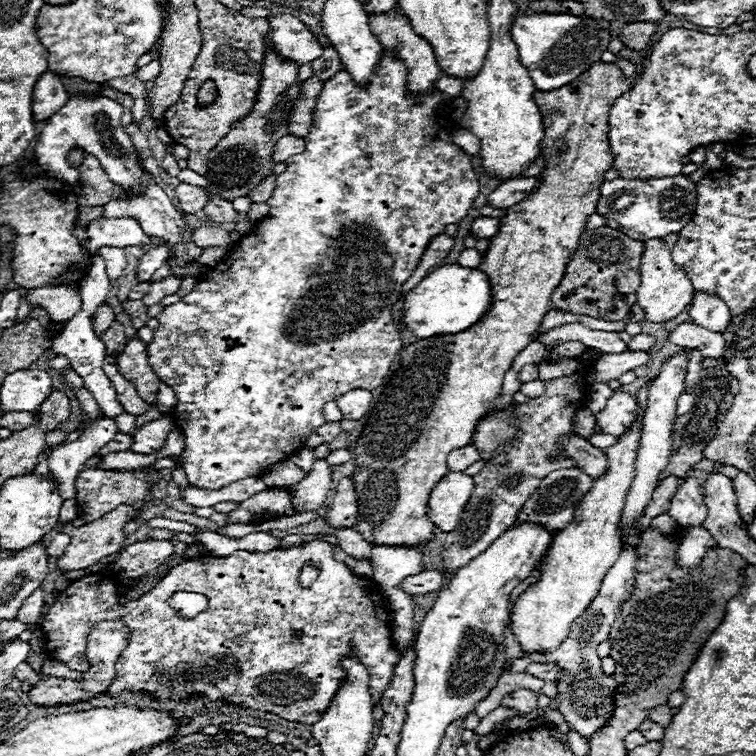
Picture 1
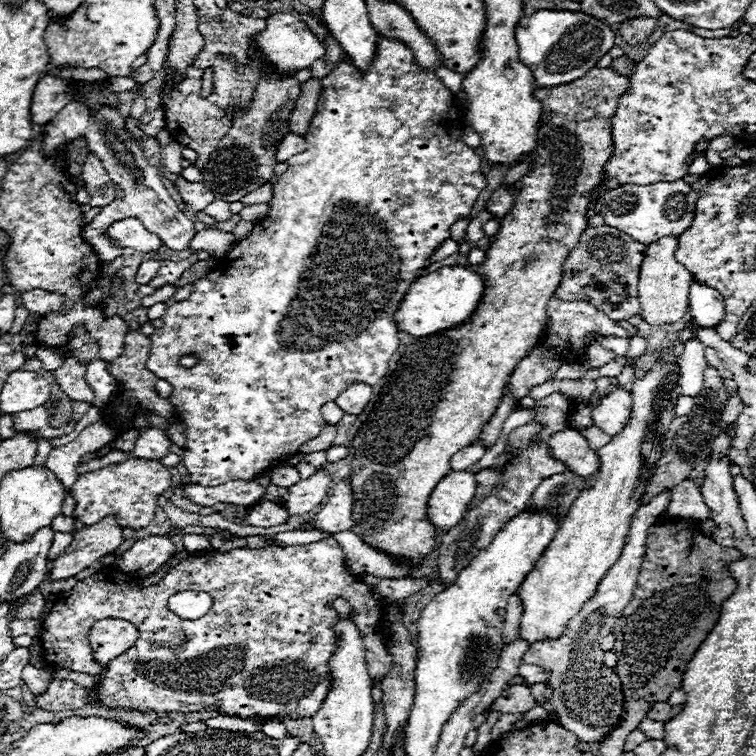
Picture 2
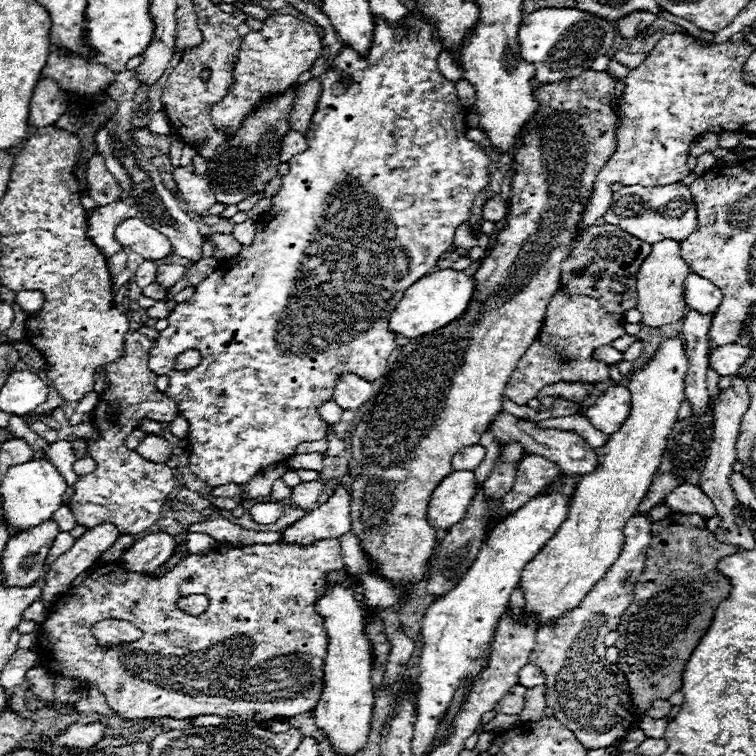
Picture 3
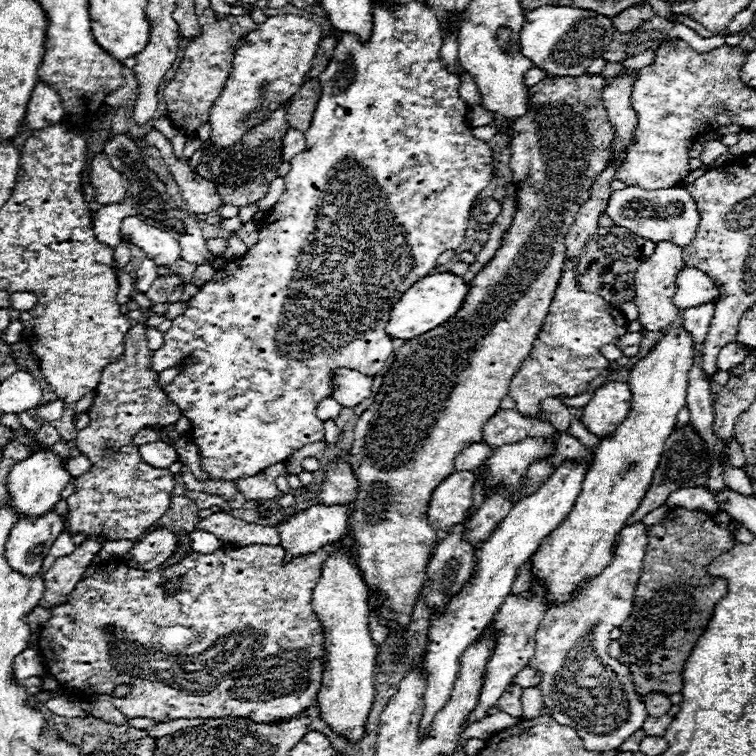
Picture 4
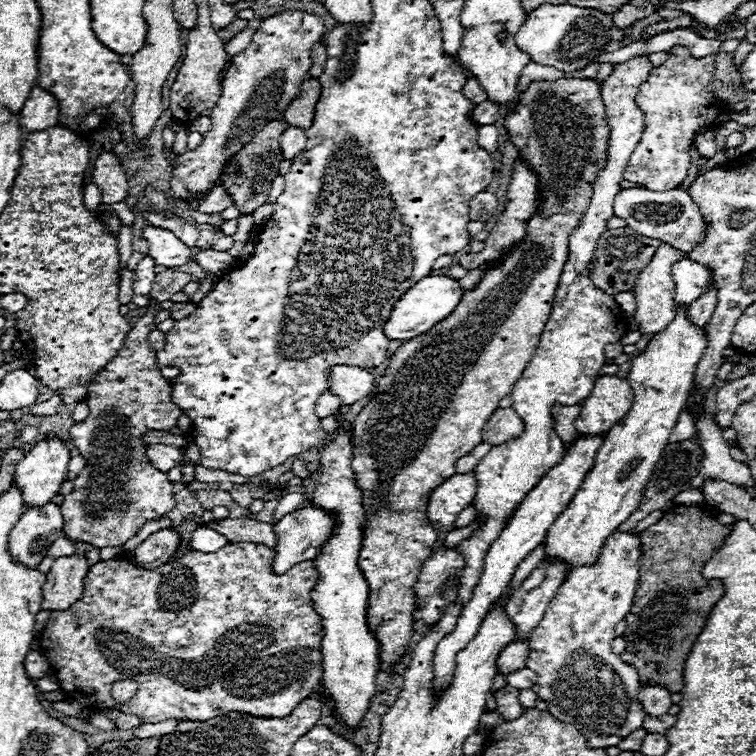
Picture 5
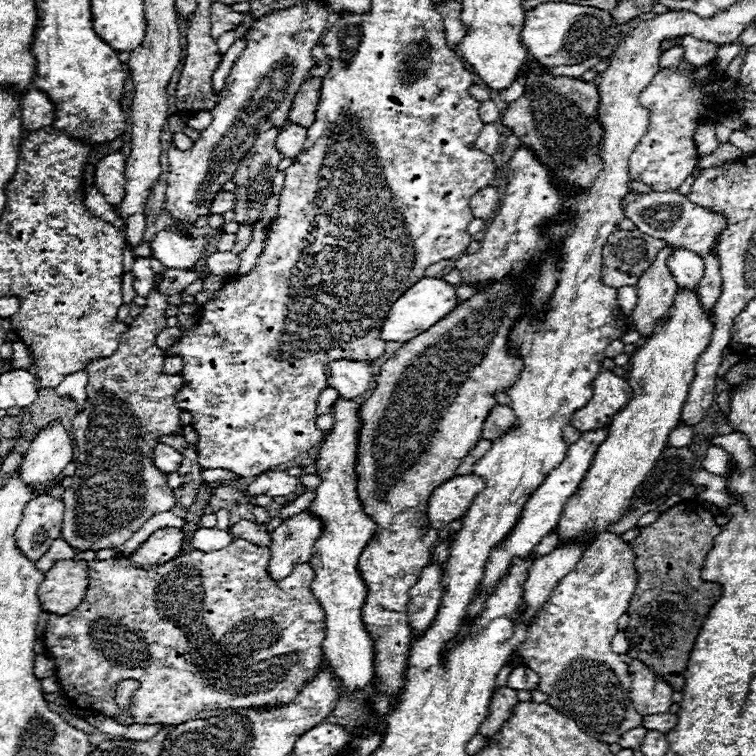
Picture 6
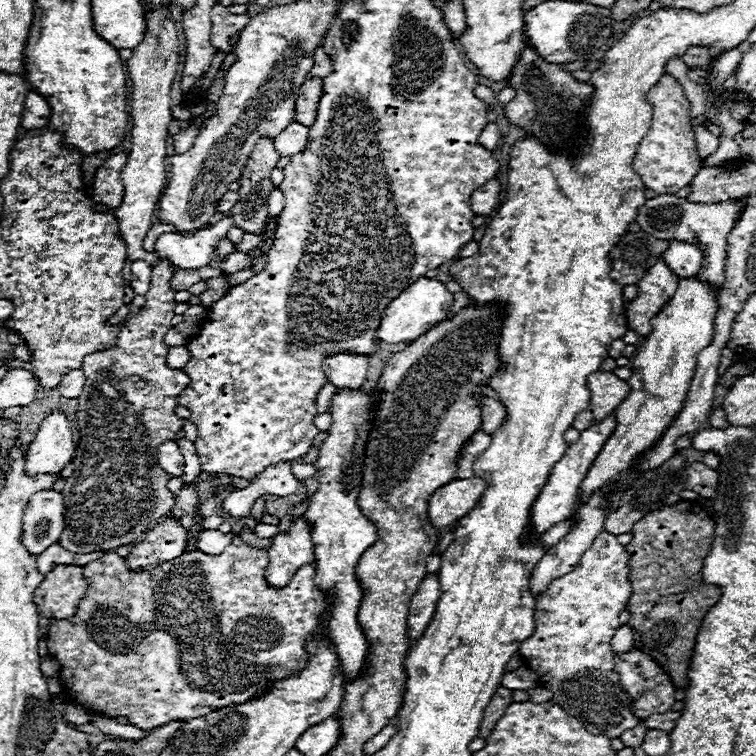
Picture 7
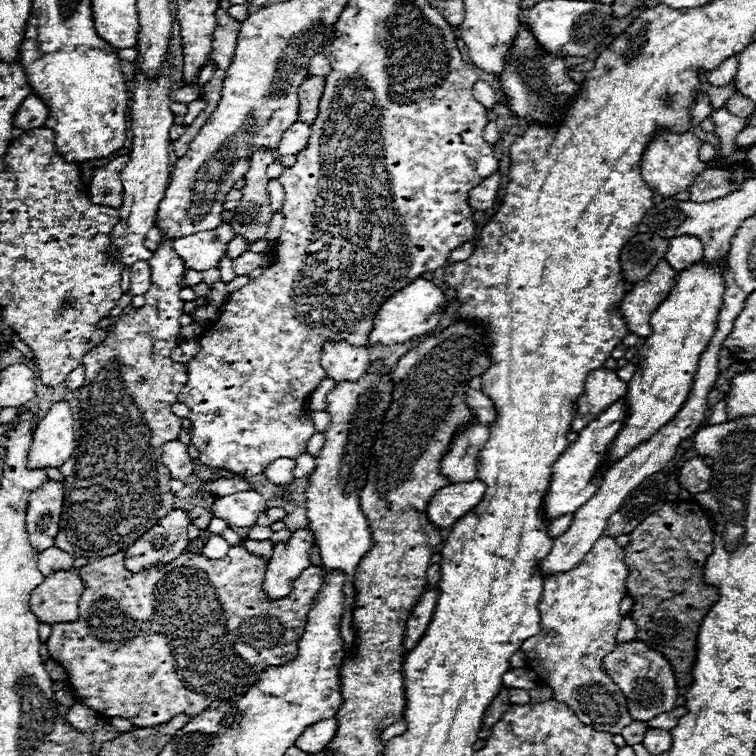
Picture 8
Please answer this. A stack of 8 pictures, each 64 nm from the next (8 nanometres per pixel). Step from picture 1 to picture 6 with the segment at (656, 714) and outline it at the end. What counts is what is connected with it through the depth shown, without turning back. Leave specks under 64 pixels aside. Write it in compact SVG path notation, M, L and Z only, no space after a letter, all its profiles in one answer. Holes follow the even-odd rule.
M624 656L624 660L632 676L630 696L636 710L642 716L648 716L648 712L668 712L672 706L672 686L666 684L662 676L654 674L642 660L630 656Z

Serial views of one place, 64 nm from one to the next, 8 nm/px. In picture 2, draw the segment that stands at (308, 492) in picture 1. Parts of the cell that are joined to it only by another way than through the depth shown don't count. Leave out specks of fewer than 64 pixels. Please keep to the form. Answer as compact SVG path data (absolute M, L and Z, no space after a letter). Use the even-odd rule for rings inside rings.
M324 468L316 470L314 476L308 480L300 480L298 484L290 486L290 498L284 504L288 514L304 514L316 510L320 504L324 504L324 498L328 496L332 478Z

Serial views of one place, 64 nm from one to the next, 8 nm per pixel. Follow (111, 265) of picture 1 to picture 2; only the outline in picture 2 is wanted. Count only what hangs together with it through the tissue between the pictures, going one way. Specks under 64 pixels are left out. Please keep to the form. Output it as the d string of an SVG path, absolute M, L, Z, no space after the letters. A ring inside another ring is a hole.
M70 102L66 108L62 108L56 114L56 118L52 122L48 122L44 126L44 132L46 132L46 140L44 140L46 152L54 152L54 148L64 144L66 140L84 136L88 140L90 152L100 156L108 176L112 176L112 180L120 186L120 190L124 194L122 200L114 200L110 206L104 206L100 216L96 216L88 226L84 226L84 236L86 236L88 244L92 244L92 248L98 252L100 260L110 262L122 254L122 248L116 248L104 234L104 230L110 228L110 224L114 220L122 220L122 218L138 218L146 228L156 232L168 248L172 248L176 252L190 248L190 242L196 236L194 222L188 216L184 216L178 202L164 188L158 168L146 160L138 142L132 140L132 136L126 132L126 126L118 114L118 108L102 108L96 116L92 116L84 104Z

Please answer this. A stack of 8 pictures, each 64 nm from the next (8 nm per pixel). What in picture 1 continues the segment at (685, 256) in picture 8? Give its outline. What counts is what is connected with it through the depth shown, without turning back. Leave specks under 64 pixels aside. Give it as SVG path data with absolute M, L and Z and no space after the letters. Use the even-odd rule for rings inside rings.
M694 290L688 314L694 324L712 332L724 332L730 324L730 310L726 302L714 294Z

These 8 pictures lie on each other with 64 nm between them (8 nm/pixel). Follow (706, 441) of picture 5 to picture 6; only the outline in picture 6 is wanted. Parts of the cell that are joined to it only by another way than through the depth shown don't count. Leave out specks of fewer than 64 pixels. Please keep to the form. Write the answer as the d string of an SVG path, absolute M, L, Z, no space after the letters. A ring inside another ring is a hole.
M708 446L708 452L702 460L702 468L708 472L716 472L718 476L726 476L728 474L728 462L730 462L730 456L722 448Z

